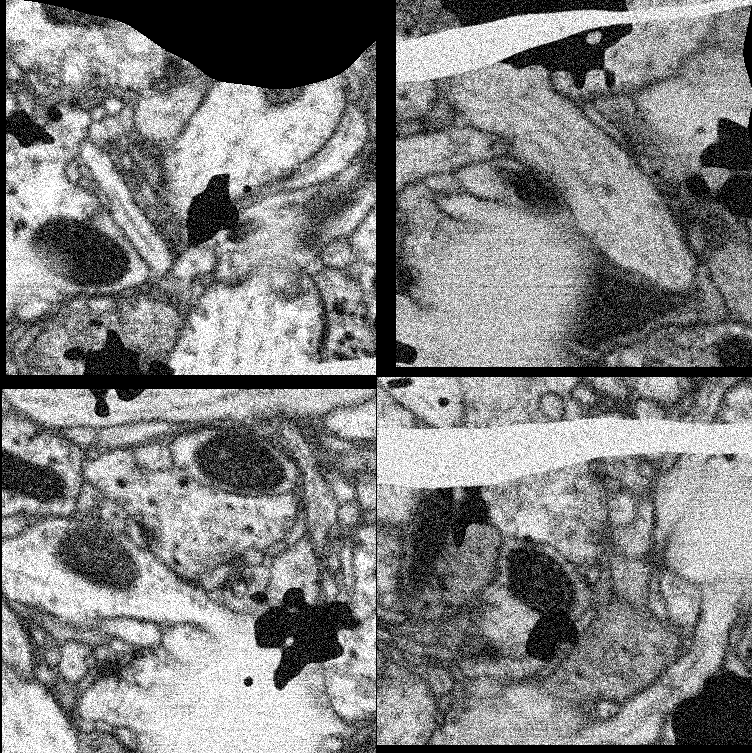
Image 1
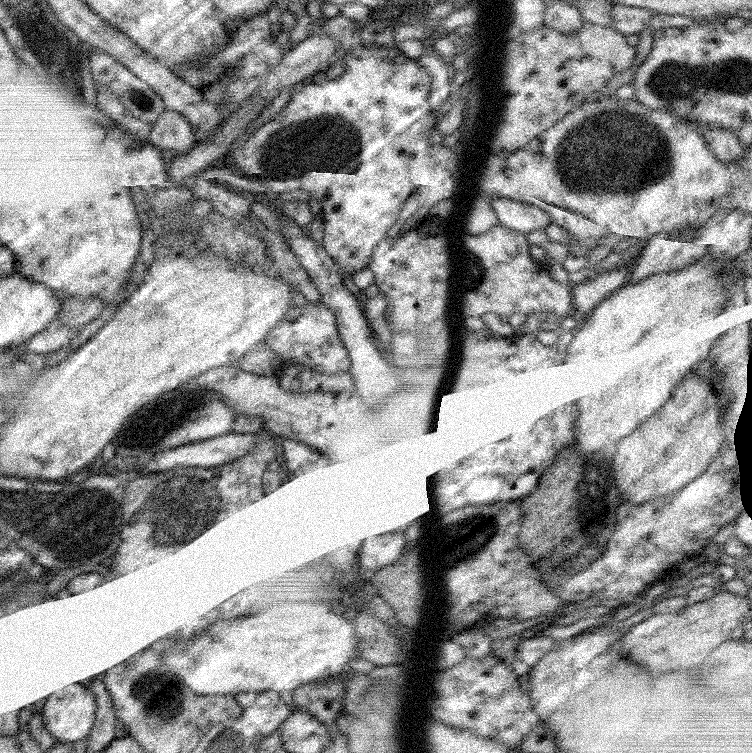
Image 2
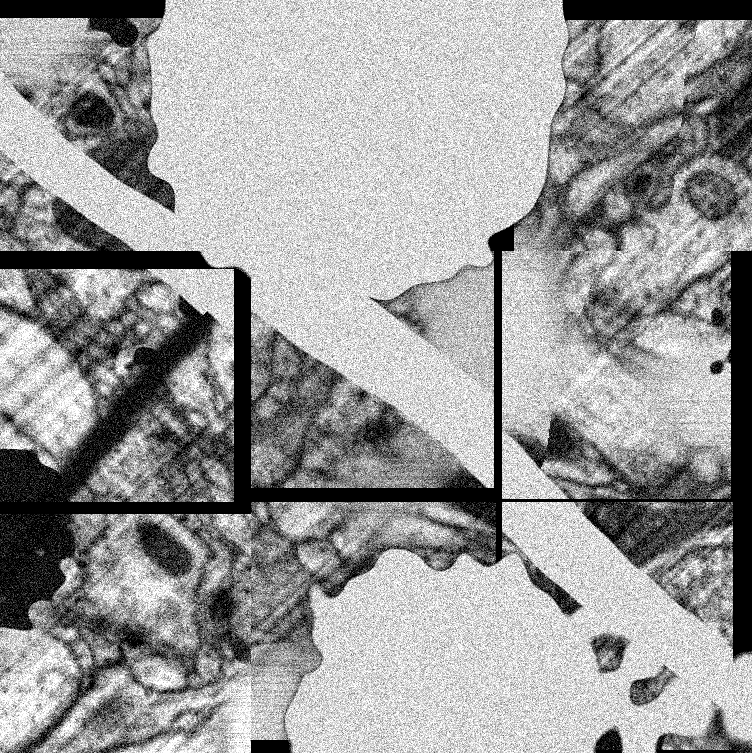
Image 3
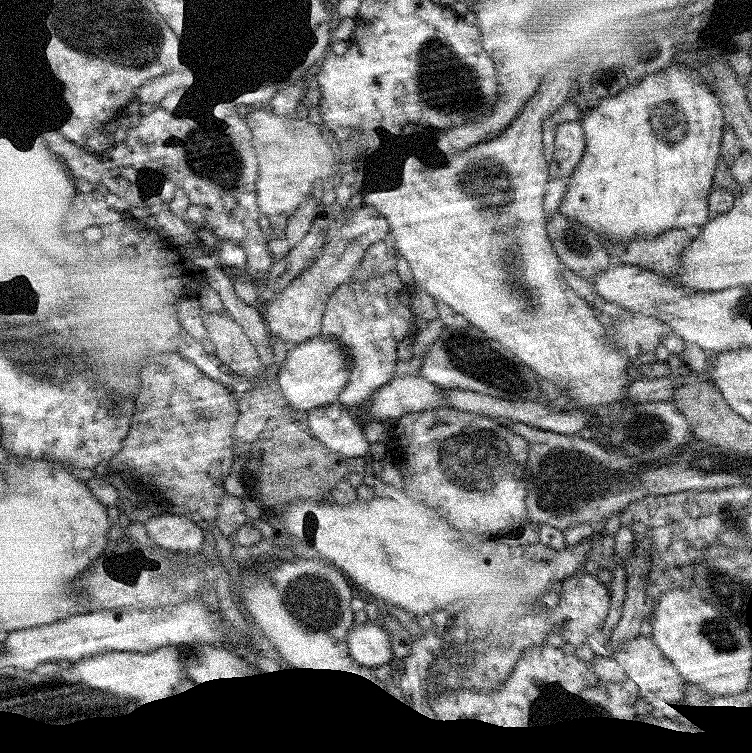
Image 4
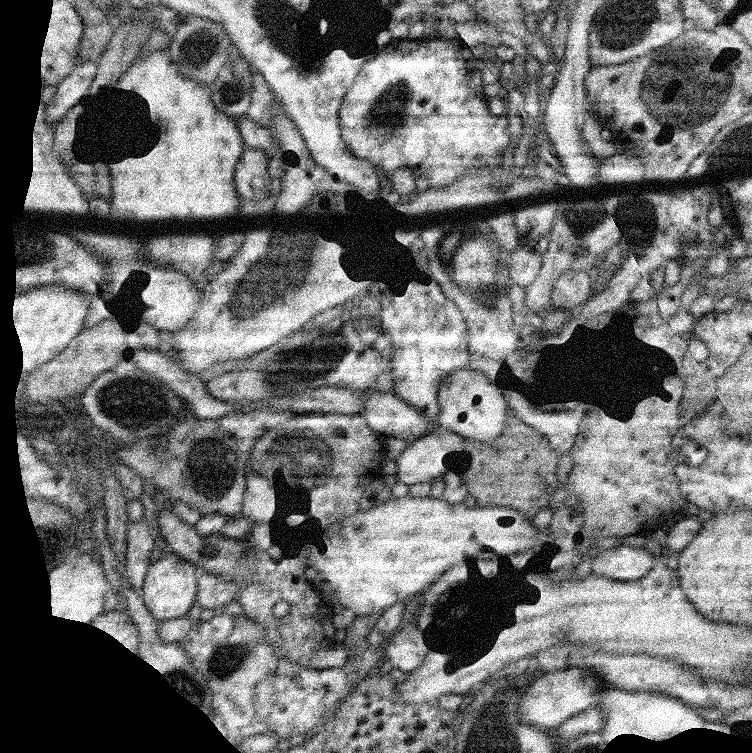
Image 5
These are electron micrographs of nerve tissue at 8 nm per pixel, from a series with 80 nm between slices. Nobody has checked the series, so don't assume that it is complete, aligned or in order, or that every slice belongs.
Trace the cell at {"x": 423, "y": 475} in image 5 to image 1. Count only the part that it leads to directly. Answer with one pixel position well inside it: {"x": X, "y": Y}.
{"x": 683, "y": 600}

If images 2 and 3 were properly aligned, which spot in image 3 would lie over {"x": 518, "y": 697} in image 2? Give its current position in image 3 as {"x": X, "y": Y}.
{"x": 86, "y": 707}

